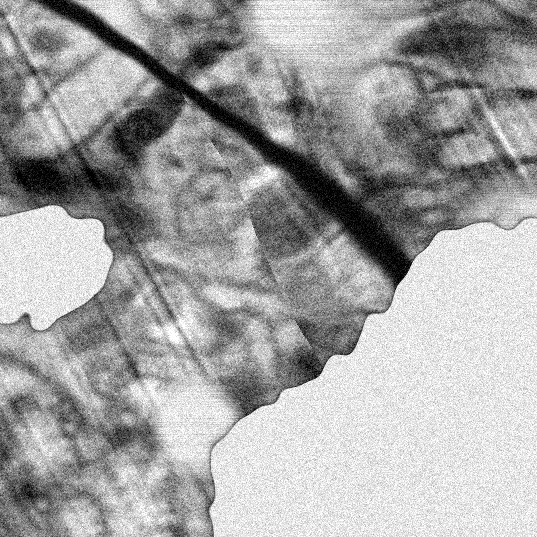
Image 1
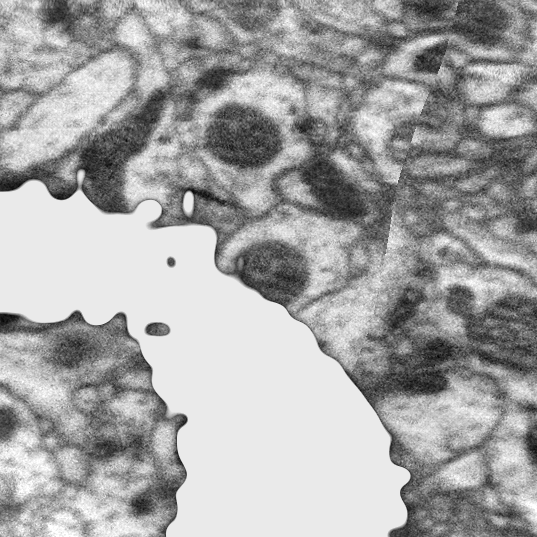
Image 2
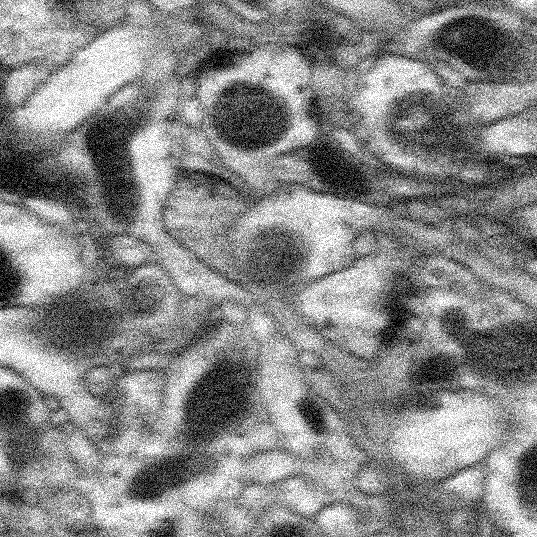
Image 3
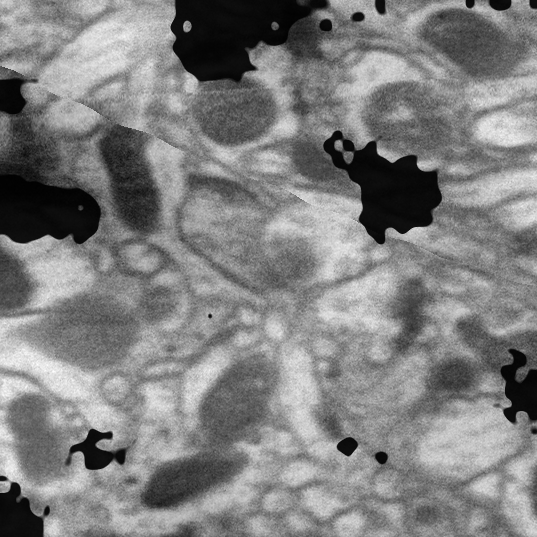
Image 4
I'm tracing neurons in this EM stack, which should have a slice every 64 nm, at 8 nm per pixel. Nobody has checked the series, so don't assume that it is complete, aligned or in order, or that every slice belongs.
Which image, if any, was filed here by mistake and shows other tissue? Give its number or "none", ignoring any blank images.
none

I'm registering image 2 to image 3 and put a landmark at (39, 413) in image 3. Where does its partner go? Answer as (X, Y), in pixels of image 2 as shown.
(33, 433)

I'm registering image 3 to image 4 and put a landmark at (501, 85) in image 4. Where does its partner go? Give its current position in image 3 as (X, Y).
(517, 92)

